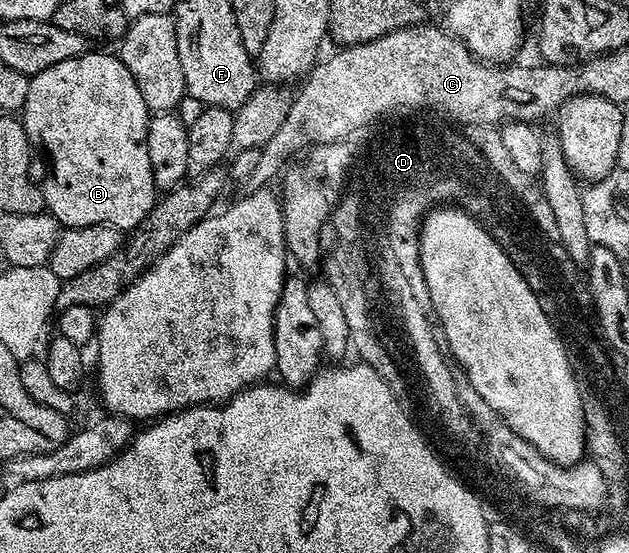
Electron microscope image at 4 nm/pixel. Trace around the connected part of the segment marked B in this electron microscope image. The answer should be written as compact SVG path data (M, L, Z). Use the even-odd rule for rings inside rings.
M88 51L82 53L80 57L65 59L65 63L53 63L53 67L45 67L45 71L34 74L28 83L28 97L21 110L21 120L27 136L31 138L32 142L37 143L38 148L40 145L47 152L48 159L51 160L51 178L48 179L47 185L45 184L45 209L47 213L56 218L60 226L76 229L90 225L111 225L120 231L130 231L136 229L146 219L157 200L157 188L153 171L150 169L149 151L146 147L149 110L145 99L141 99L141 91L133 75L129 75L129 67L125 67L125 63L120 61L114 52Z

